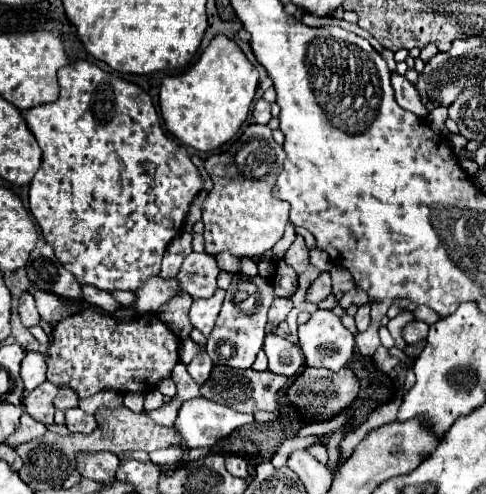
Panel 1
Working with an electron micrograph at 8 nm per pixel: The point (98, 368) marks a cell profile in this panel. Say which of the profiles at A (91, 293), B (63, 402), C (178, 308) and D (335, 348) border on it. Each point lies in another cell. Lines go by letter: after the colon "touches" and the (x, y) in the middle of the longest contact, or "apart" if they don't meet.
A: touches (97, 308)
B: touches (71, 388)
C: touches (168, 326)
D: apart

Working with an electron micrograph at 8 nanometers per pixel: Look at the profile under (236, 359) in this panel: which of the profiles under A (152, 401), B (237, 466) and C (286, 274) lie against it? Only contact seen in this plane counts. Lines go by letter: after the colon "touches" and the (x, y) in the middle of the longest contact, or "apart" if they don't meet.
A: apart
B: apart
C: touches (272, 287)

